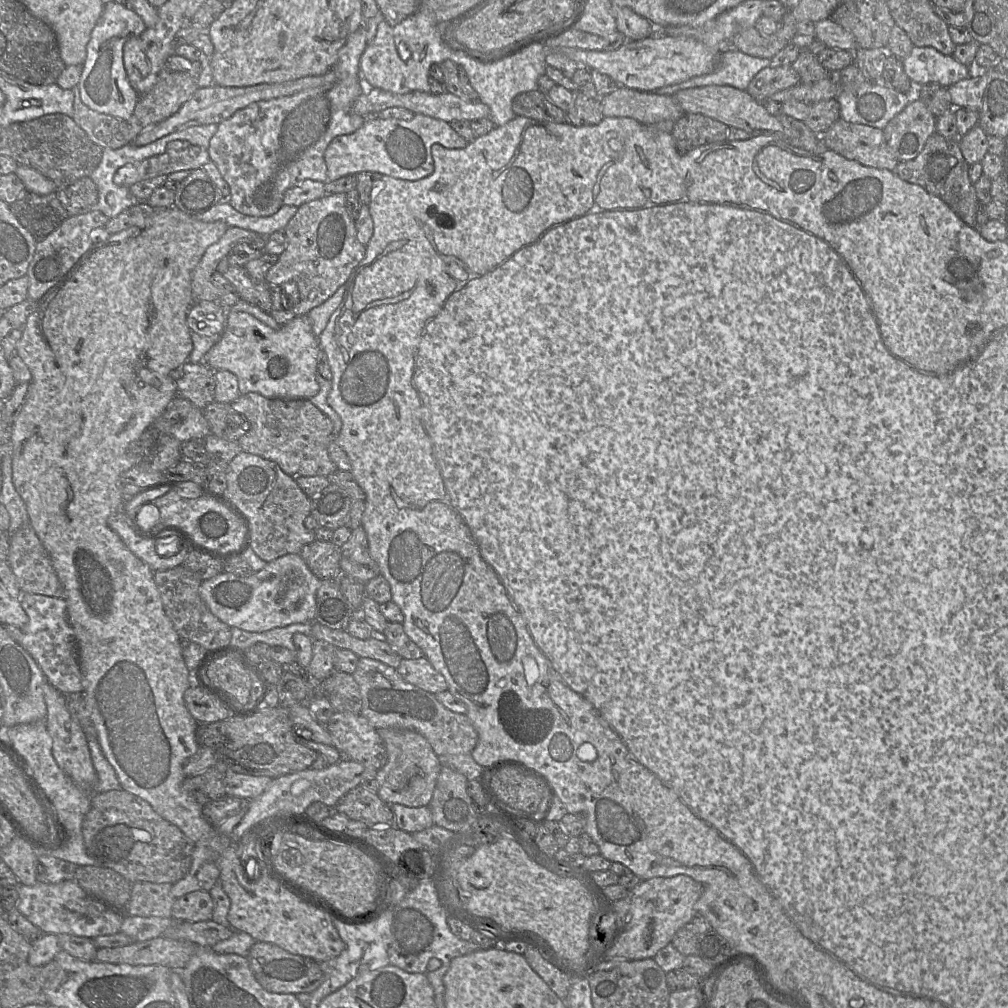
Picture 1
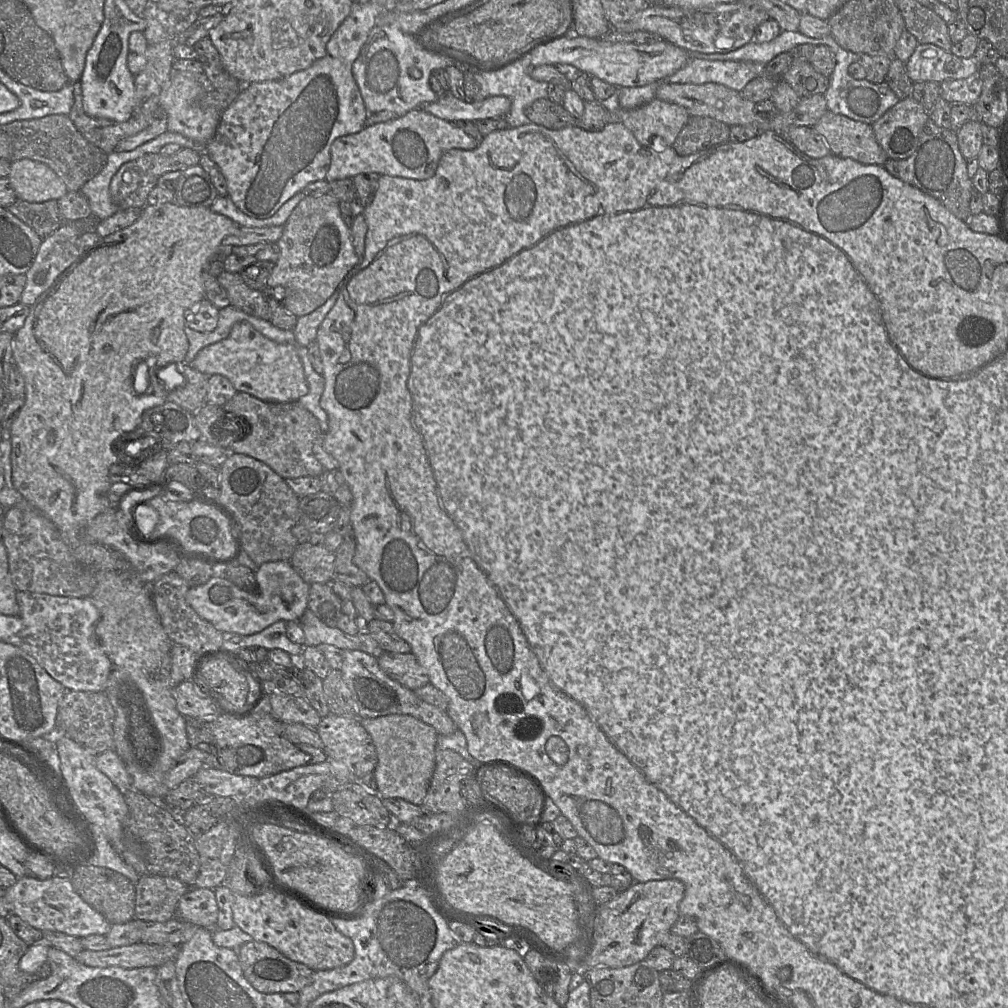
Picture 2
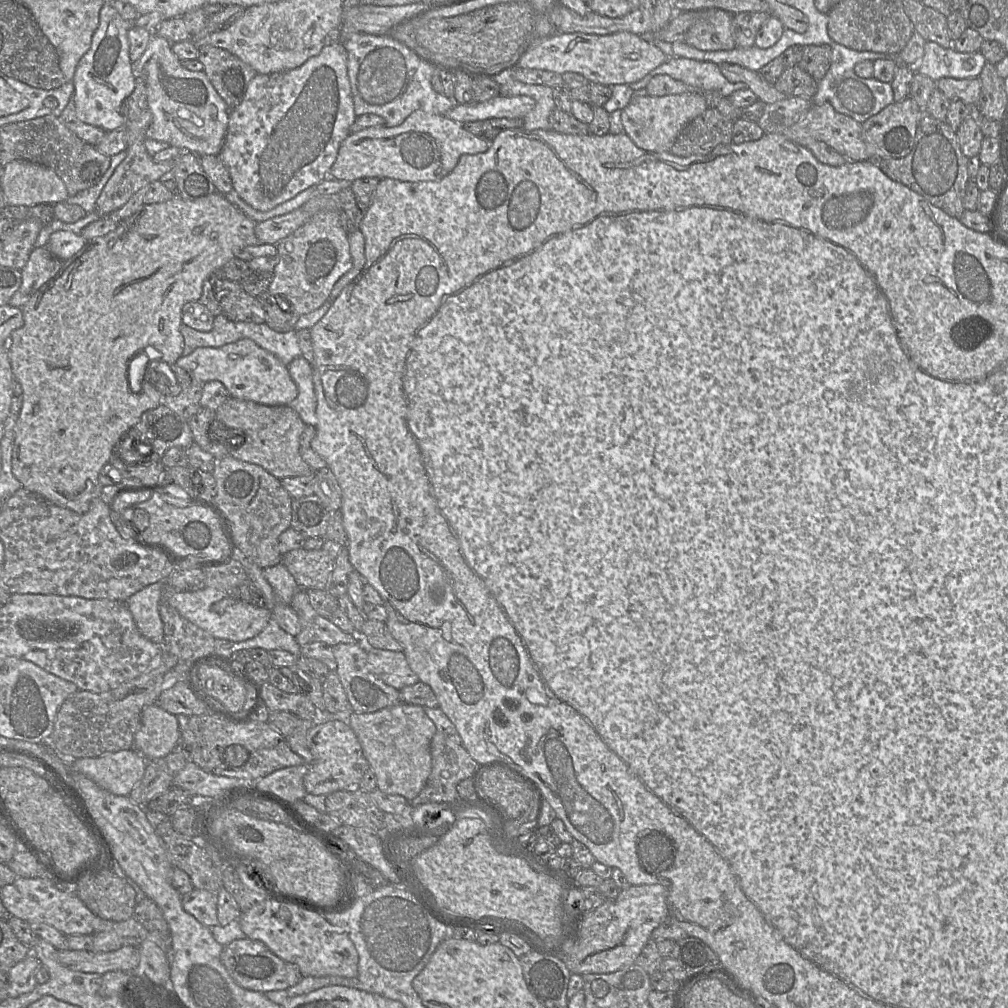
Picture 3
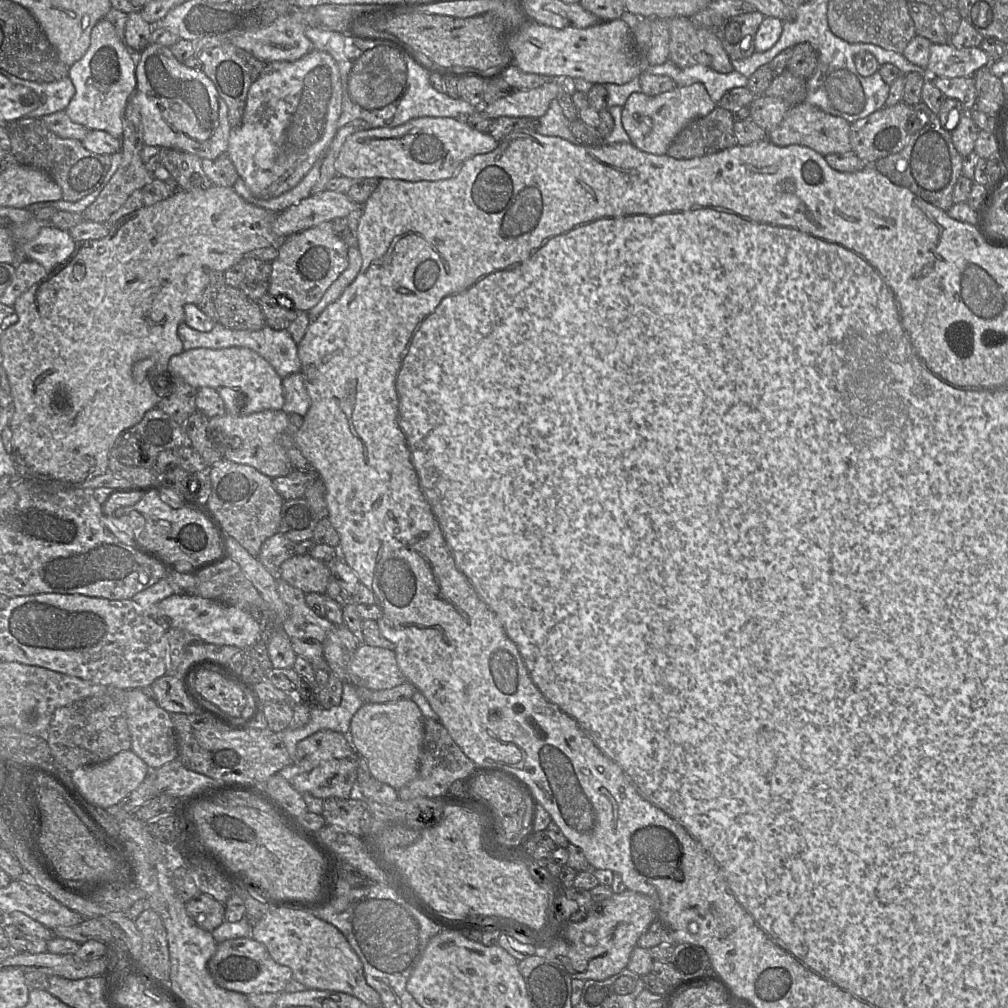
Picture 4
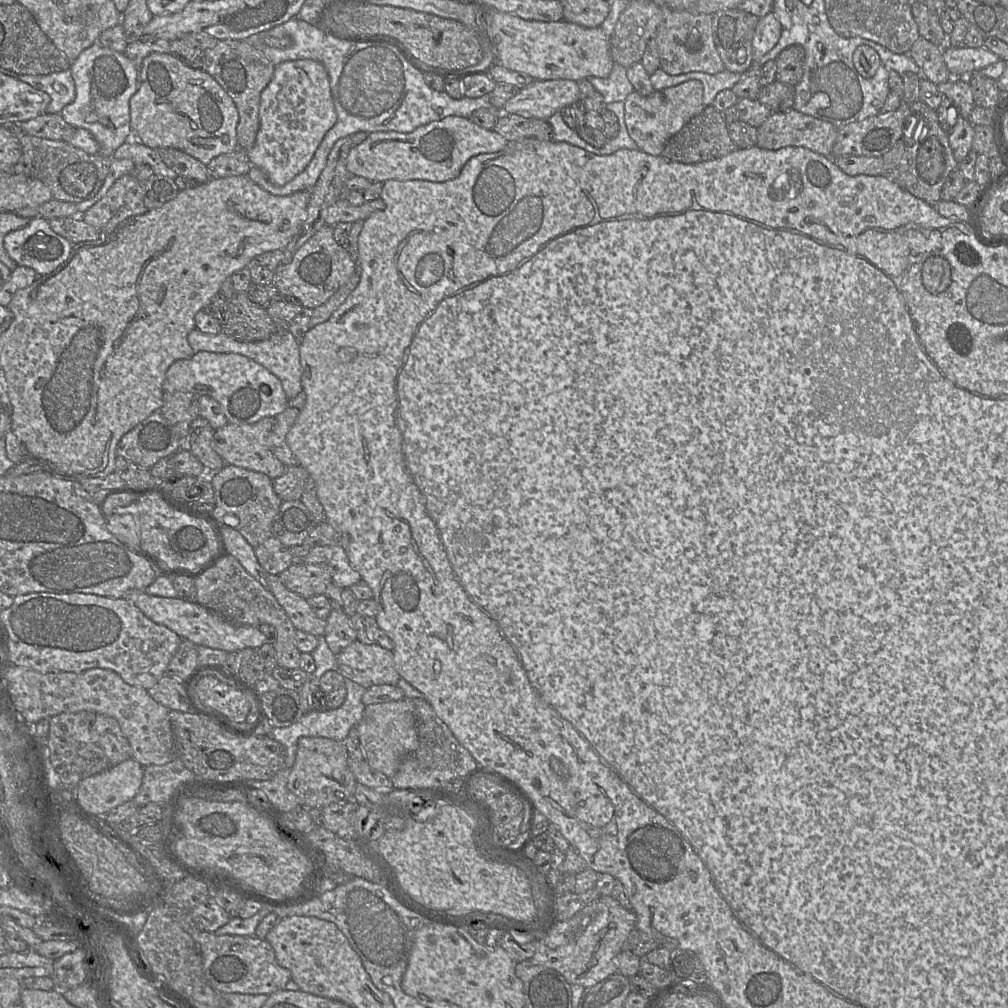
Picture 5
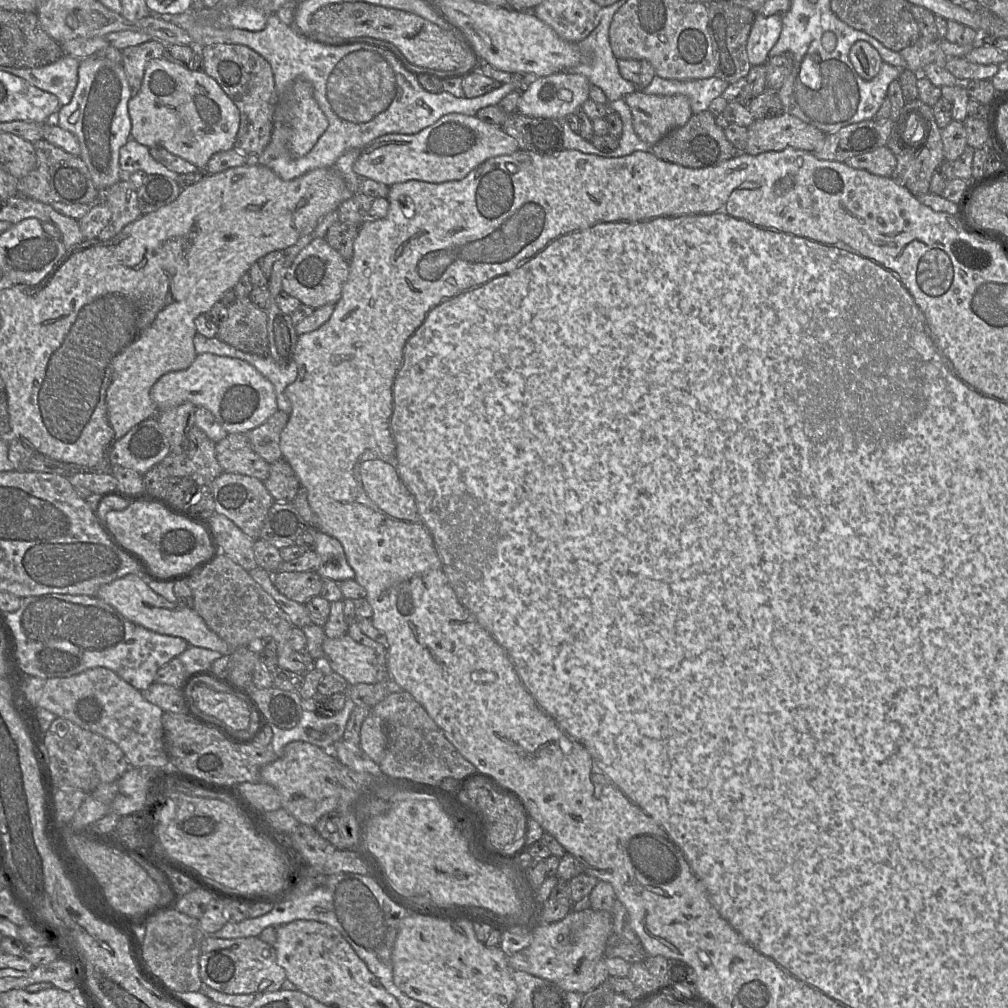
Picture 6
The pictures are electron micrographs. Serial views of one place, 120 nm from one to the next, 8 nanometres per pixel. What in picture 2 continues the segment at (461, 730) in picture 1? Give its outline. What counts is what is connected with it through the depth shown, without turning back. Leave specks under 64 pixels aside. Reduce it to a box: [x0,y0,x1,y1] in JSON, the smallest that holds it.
[341,650,458,735]

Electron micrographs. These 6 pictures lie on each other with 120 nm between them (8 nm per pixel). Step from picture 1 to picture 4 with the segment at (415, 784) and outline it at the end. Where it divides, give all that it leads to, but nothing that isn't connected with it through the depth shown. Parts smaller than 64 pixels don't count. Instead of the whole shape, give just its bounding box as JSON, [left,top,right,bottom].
[348,699,425,791]

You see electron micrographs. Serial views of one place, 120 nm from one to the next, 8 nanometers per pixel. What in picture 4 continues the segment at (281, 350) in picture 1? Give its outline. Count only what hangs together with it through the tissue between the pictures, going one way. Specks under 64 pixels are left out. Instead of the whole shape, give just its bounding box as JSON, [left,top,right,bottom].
[169,347,285,416]

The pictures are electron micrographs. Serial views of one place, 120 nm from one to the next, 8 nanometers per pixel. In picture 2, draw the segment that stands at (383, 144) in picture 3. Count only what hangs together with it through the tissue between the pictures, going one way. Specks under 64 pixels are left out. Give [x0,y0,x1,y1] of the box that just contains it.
[326,108,479,181]

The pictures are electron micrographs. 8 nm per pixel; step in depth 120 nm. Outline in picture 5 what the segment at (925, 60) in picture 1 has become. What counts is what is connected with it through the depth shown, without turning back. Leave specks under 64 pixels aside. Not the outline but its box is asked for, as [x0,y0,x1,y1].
[943,46,1000,78]

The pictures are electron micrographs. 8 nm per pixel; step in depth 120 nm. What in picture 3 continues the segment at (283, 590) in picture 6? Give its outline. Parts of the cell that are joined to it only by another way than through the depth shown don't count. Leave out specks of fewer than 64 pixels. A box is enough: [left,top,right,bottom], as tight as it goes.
[282,548,334,589]

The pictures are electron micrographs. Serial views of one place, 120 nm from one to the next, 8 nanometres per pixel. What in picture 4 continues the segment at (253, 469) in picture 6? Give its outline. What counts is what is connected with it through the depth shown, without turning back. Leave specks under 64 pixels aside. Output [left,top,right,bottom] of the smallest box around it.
[211,410,294,479]

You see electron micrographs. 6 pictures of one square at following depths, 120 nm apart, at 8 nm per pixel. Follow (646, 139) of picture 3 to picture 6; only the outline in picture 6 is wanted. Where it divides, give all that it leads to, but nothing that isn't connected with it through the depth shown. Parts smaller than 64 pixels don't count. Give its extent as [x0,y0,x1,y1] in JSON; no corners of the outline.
[623,89,693,146]

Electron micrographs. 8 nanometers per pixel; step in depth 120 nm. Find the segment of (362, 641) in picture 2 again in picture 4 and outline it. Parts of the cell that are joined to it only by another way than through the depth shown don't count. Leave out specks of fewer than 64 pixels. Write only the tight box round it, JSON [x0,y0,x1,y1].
[276,576,335,643]

